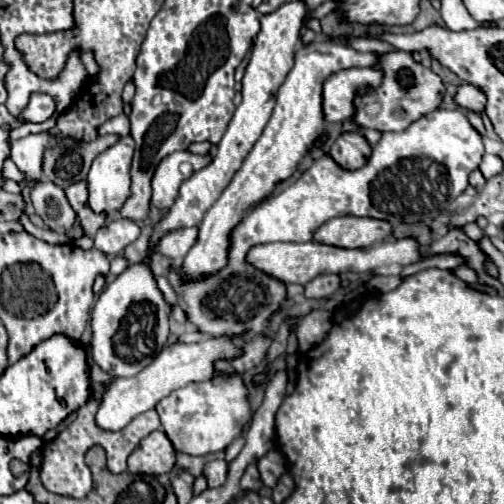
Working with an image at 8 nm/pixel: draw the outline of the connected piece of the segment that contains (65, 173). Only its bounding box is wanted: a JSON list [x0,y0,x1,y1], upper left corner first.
[43,134,119,188]

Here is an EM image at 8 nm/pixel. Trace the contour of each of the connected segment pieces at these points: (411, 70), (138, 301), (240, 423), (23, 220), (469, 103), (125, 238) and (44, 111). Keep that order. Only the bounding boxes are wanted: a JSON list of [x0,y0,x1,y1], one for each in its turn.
[[355,52,445,132],[91,256,169,378],[157,374,251,456],[17,212,73,244],[453,84,485,114],[95,220,139,256],[19,94,55,122]]

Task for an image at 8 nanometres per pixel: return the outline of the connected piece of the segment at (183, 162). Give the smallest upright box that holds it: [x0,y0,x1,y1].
[151,146,215,210]

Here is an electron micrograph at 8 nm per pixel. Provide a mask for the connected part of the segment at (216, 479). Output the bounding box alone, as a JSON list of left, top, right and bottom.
[203,460,229,488]

